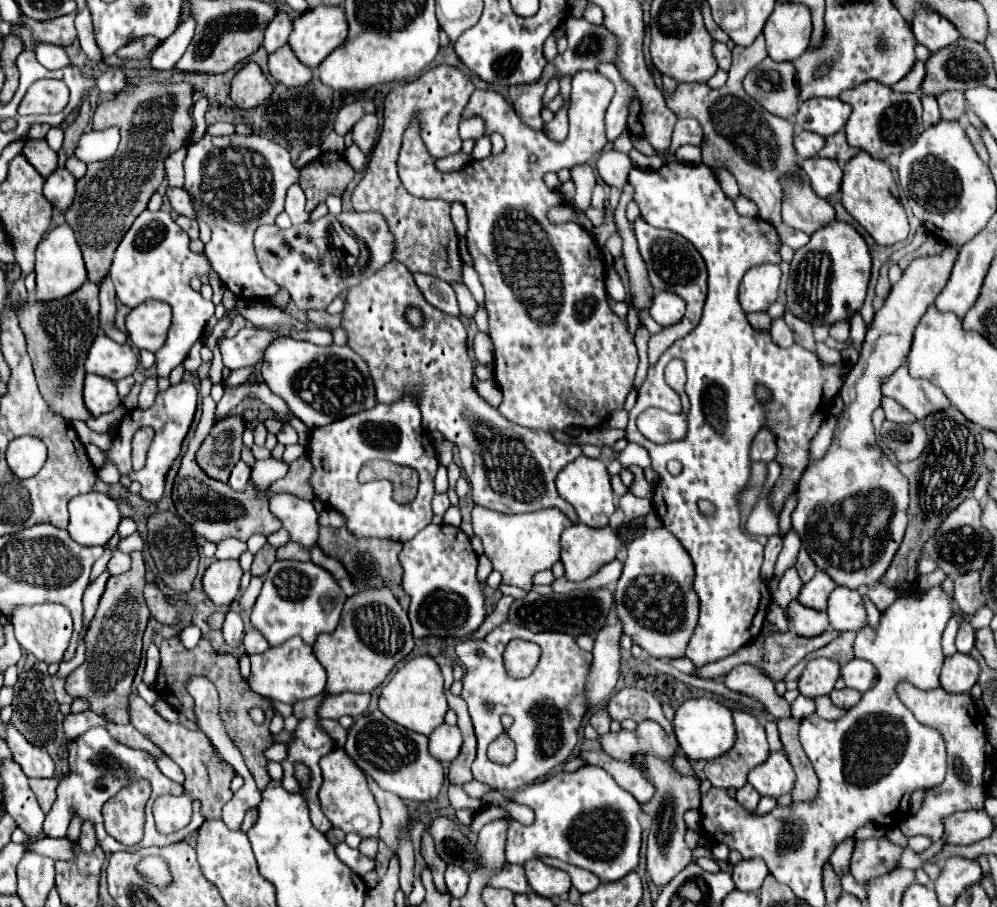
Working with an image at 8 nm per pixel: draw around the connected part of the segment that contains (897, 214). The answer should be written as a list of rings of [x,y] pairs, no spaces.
[[[860,150],[846,166],[842,180],[842,204],[864,226],[880,246],[892,246],[904,242],[908,236],[908,218],[898,202],[898,186],[892,170],[882,160],[874,160],[868,152]]]

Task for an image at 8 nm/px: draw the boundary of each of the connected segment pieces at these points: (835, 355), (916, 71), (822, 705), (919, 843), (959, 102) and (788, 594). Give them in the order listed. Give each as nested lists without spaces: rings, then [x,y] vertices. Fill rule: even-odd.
[[[818,342],[818,344],[816,344],[816,350],[818,350],[818,354],[820,354],[820,358],[822,358],[824,362],[830,362],[830,364],[832,364],[832,360],[842,360],[840,352],[834,350],[834,348],[828,348],[824,342]]]
[[[916,60],[916,64],[912,66],[912,70],[900,82],[896,82],[892,88],[896,92],[918,92],[922,78],[924,78],[924,62]]]
[[[818,696],[814,702],[816,702],[816,714],[818,714],[820,718],[838,720],[840,714],[844,714],[844,710],[842,710],[842,708],[836,708],[828,696]]]
[[[912,836],[912,838],[908,838],[908,848],[910,848],[910,850],[914,850],[916,854],[924,852],[930,844],[932,844],[932,840],[930,840],[930,838],[926,838],[926,836]]]
[[[948,90],[936,96],[940,104],[942,120],[964,120],[966,116],[966,100],[964,94],[958,90]]]
[[[790,568],[784,574],[784,578],[780,580],[780,586],[778,586],[776,594],[774,594],[774,602],[778,606],[788,606],[792,600],[796,600],[801,588],[802,582],[798,578],[798,572],[794,568]]]

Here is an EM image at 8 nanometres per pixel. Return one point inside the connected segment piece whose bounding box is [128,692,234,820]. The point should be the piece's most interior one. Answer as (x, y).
(207, 778)

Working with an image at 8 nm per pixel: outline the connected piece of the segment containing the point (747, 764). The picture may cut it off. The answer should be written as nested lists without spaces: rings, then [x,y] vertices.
[[[734,710],[734,720],[736,720],[736,744],[732,748],[732,752],[726,752],[724,756],[718,756],[716,760],[708,760],[706,766],[704,766],[704,774],[706,778],[710,780],[712,786],[716,788],[742,788],[746,784],[746,776],[748,772],[758,766],[758,764],[764,764],[768,760],[768,742],[766,742],[766,732],[764,732],[764,726],[746,710]]]

